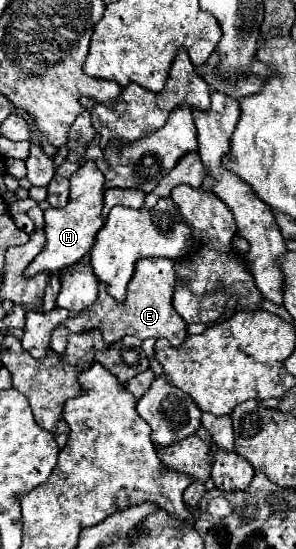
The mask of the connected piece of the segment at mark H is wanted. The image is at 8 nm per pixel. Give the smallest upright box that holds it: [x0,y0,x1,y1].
[25,161,103,277]

